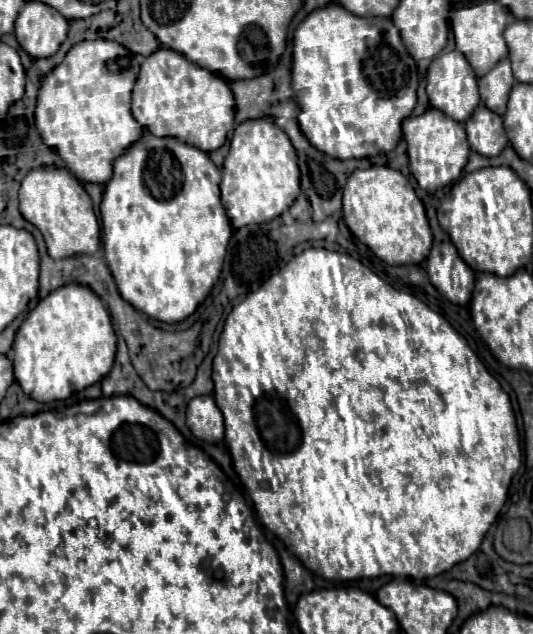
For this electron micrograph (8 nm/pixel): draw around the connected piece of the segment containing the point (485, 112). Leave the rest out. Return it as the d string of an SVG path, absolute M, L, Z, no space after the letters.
M479 104L473 116L465 122L465 130L471 148L481 156L495 158L507 146L503 120L483 104Z

